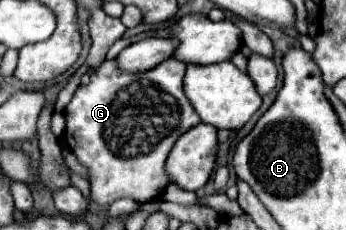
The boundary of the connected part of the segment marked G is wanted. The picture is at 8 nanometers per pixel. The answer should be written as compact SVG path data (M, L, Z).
M174 58L158 64L146 72L124 72L118 70L116 60L104 60L102 66L92 74L86 86L80 86L64 110L66 130L64 140L76 160L88 168L90 200L100 206L110 206L118 198L132 198L140 204L156 200L162 196L164 188L170 184L170 176L164 162L176 144L176 140L192 126L200 122L200 116L192 110L192 104L184 98L184 70L186 64Z

